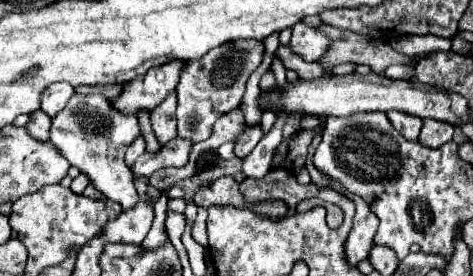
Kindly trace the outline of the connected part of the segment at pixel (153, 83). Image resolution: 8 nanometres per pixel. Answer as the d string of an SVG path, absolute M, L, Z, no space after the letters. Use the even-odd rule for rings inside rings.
M172 60L170 64L162 64L162 68L150 68L146 76L126 82L124 92L112 102L114 108L118 108L124 114L152 110L166 98L166 94L174 92L184 66L184 60Z

